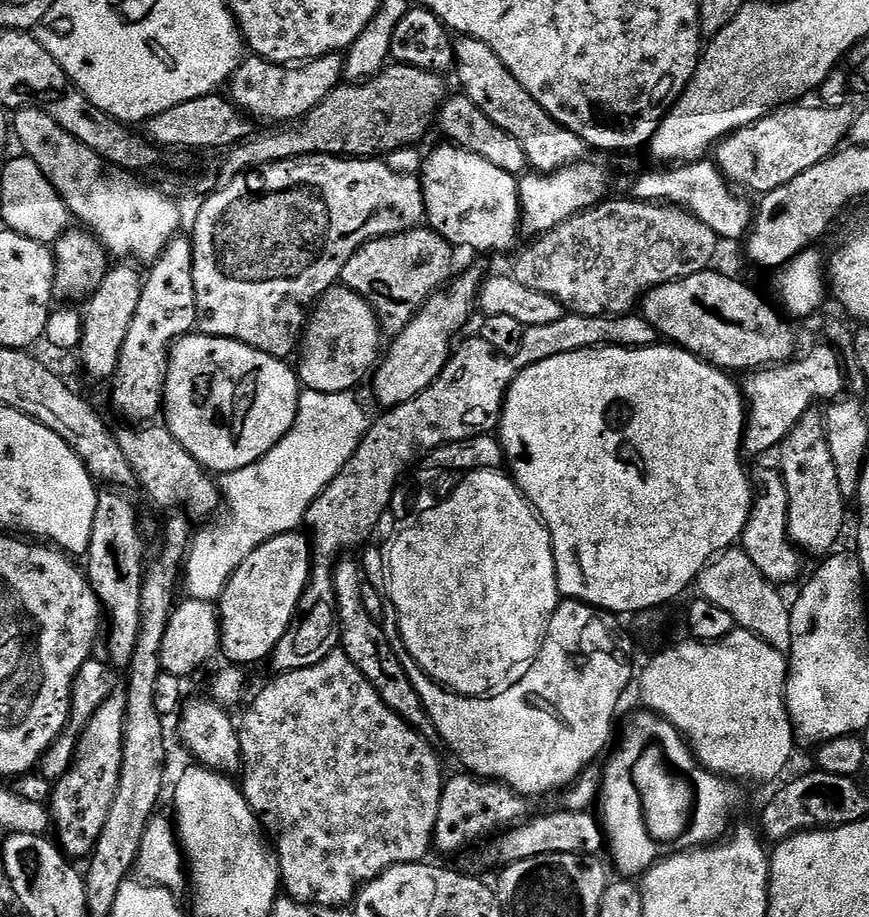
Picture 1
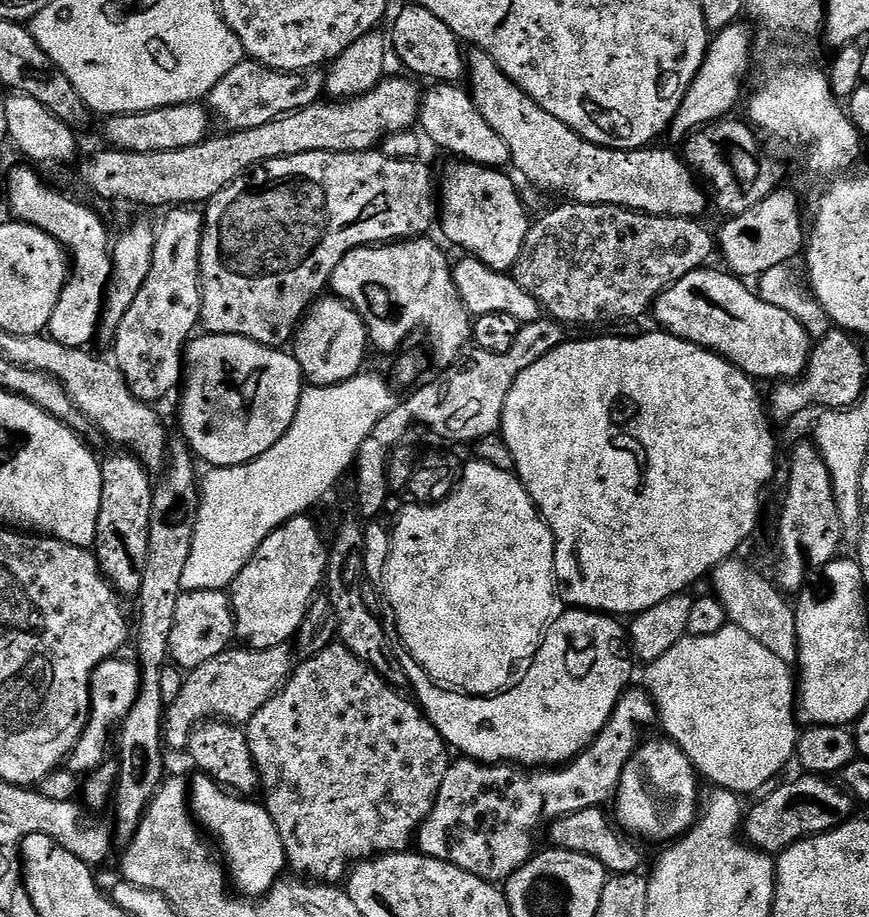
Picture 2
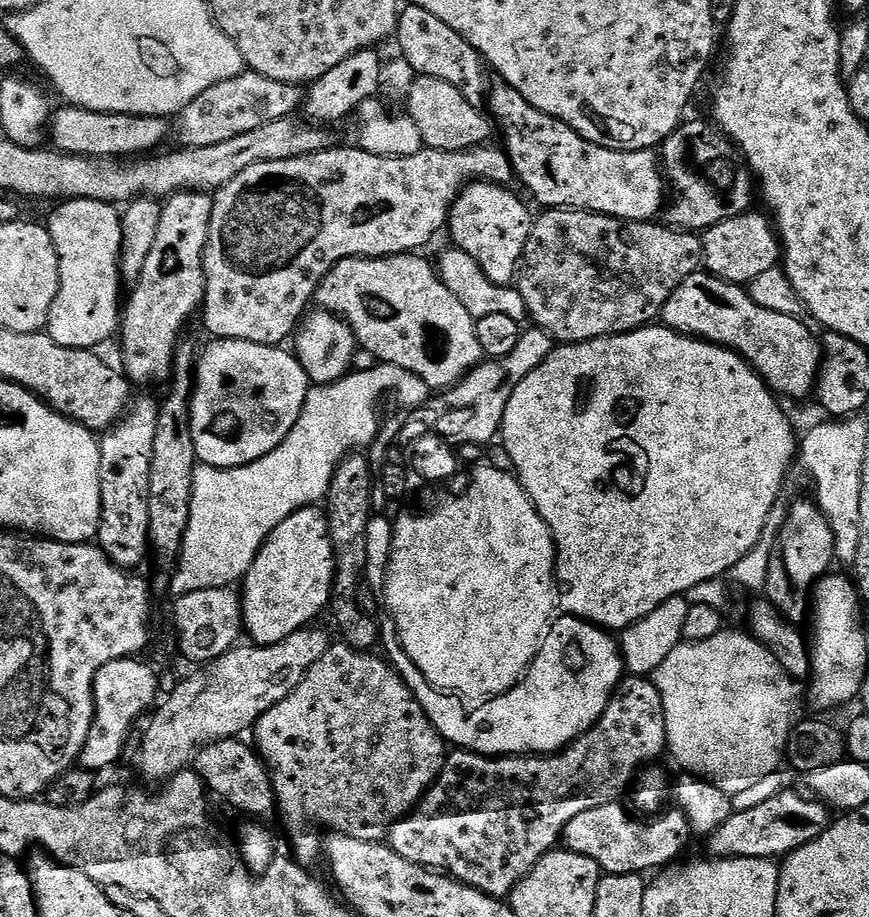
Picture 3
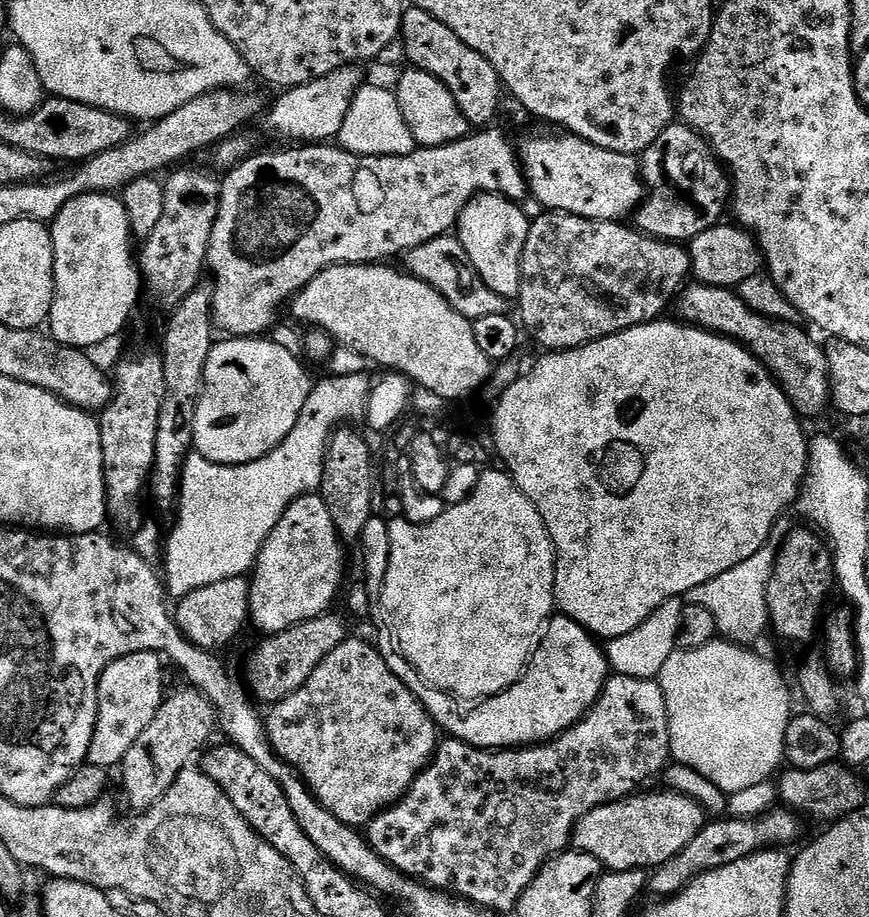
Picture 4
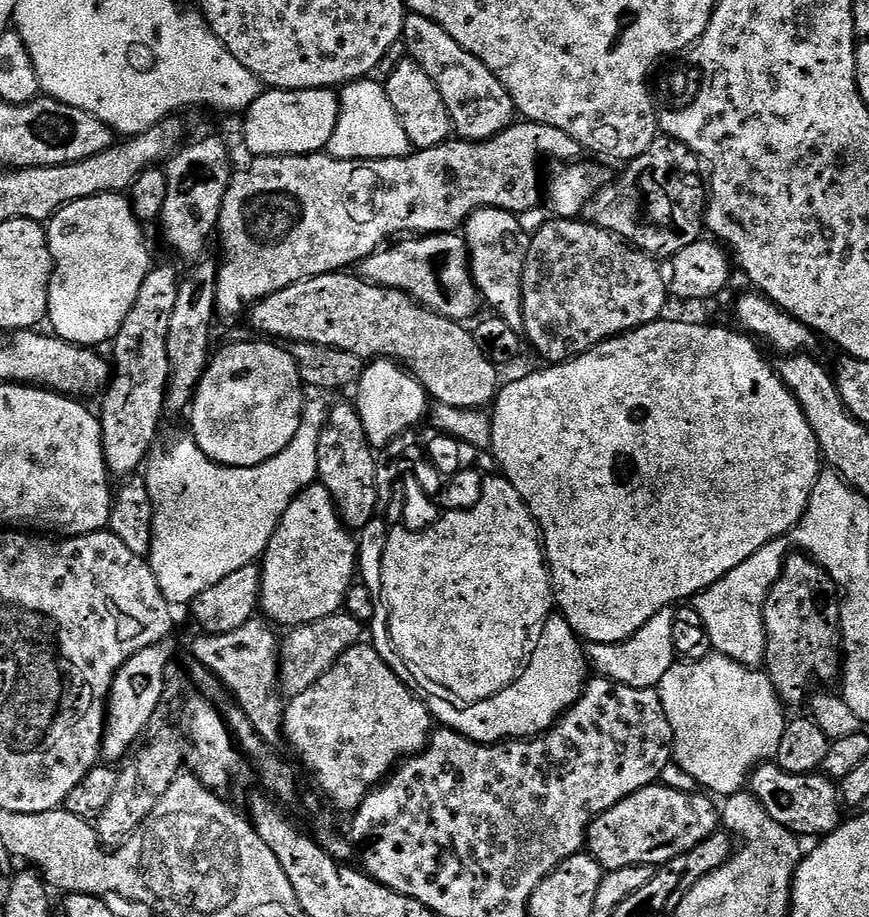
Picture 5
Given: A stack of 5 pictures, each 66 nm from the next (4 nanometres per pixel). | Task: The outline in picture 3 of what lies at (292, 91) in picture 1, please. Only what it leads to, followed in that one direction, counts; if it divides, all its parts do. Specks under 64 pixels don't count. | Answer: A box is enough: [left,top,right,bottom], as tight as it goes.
[174,70,304,148]

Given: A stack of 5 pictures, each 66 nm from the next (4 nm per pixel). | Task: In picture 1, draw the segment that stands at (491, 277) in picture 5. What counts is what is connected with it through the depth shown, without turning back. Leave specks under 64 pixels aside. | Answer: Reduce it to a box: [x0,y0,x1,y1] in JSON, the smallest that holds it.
[418,142,520,251]

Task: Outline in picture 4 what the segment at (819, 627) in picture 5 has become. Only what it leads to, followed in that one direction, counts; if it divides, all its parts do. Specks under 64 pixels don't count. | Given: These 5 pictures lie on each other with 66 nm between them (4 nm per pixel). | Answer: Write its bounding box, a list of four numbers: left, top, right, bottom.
[764,527,836,640]

